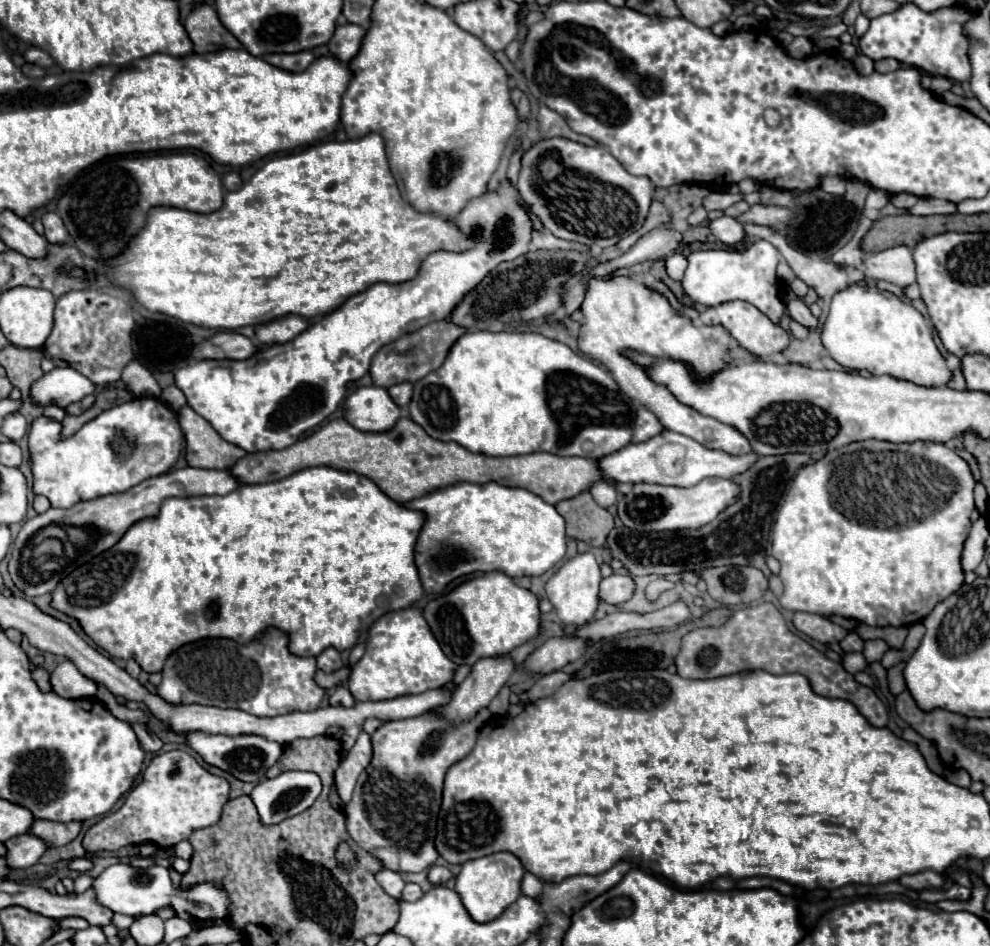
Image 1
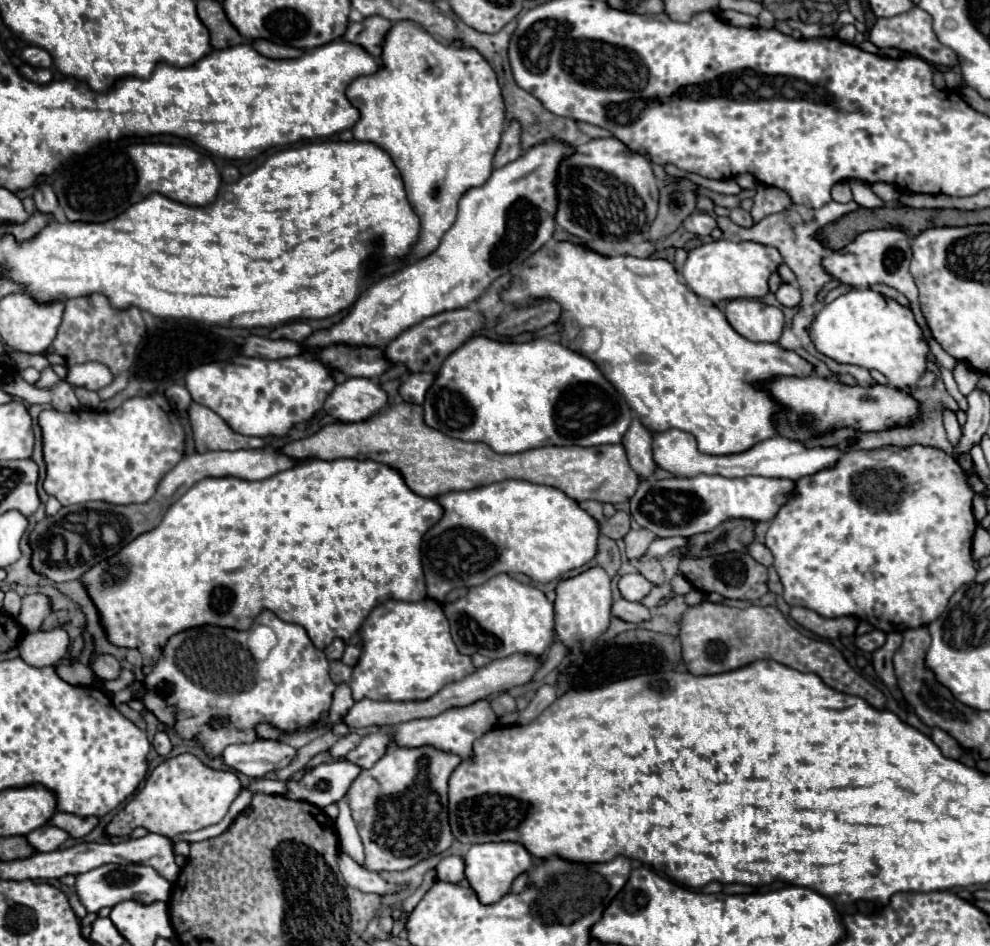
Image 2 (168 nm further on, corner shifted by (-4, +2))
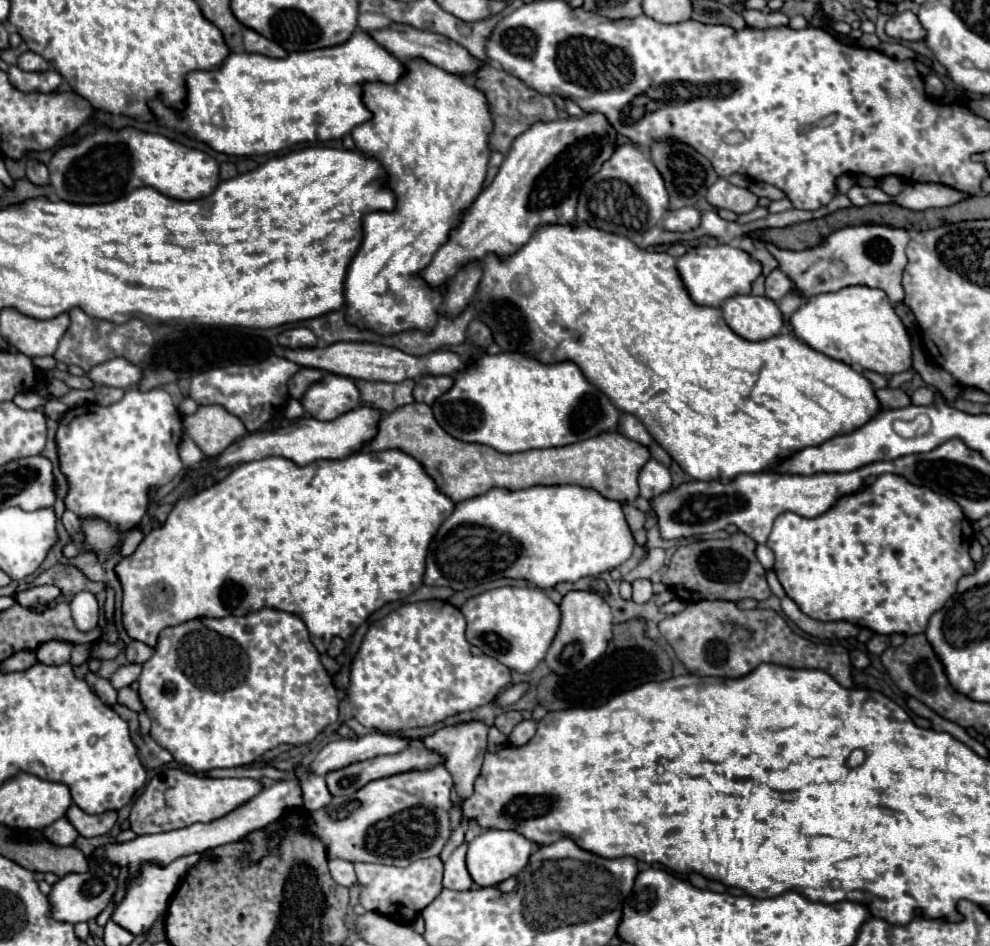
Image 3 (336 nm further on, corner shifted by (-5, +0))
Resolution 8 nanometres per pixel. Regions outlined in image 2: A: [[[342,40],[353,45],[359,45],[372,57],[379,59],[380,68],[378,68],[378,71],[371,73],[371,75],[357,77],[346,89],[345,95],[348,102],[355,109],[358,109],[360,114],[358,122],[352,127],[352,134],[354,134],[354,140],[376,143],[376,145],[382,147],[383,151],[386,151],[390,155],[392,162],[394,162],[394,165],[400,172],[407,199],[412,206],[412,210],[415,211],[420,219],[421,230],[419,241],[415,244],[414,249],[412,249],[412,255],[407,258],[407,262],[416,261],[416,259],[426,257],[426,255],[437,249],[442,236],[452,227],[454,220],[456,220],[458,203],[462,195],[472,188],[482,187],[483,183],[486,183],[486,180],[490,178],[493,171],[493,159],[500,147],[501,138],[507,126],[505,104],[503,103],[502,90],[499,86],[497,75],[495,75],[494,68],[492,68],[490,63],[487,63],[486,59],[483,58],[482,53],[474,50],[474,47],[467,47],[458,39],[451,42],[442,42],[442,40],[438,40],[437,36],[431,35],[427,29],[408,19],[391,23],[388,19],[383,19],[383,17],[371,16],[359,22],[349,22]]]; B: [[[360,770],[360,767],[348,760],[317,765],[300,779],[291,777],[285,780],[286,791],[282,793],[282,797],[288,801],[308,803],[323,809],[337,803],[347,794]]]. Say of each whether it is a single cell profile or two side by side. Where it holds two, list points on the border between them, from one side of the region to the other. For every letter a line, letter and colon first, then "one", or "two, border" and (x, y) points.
A: two, border (392, 23), (383, 36), (379, 58)
B: one

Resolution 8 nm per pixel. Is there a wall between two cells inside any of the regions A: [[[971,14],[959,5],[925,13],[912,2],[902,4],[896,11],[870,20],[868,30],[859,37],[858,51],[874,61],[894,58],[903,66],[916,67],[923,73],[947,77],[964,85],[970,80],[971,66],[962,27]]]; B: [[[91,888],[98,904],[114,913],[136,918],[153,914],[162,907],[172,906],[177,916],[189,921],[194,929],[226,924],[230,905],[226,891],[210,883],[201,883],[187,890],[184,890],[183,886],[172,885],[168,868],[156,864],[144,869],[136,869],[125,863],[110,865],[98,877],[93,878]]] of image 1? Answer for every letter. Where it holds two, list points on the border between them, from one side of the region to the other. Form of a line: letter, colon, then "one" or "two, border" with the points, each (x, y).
A: one
B: one

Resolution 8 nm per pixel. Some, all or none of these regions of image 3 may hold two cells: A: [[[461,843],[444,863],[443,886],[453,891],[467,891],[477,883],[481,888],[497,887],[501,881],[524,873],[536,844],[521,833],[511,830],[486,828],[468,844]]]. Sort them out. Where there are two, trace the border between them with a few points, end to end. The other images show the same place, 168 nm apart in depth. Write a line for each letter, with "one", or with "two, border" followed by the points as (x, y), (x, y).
A: two, border (467, 849), (465, 852), (465, 865), (468, 874), (474, 881)

